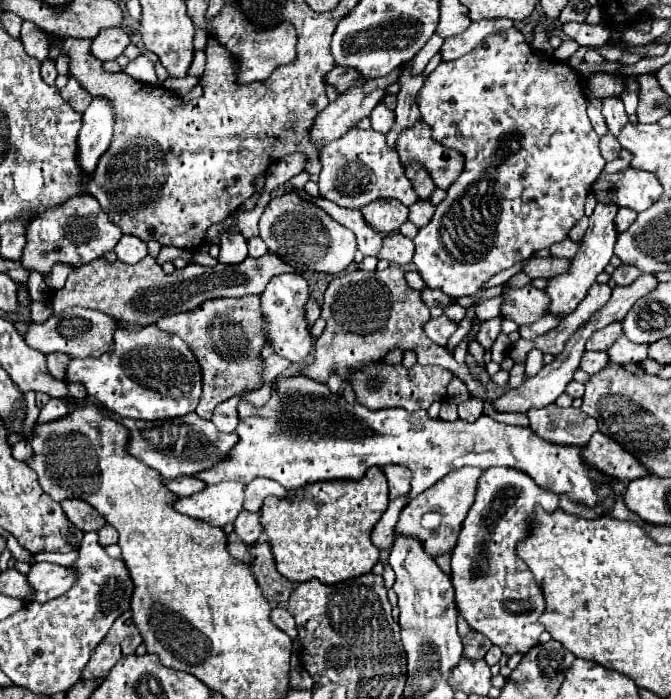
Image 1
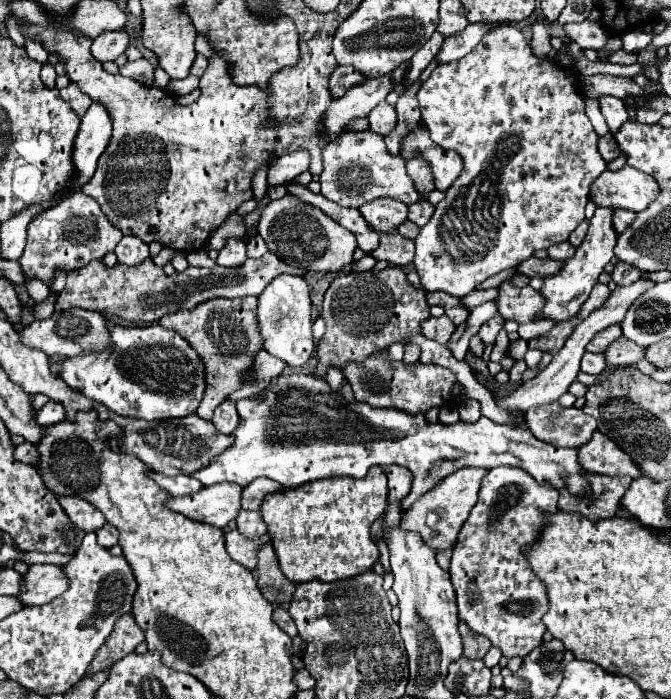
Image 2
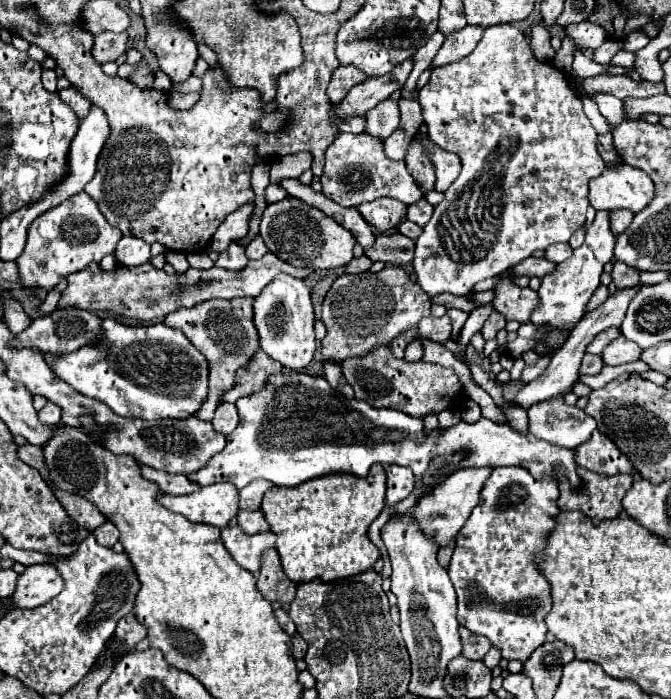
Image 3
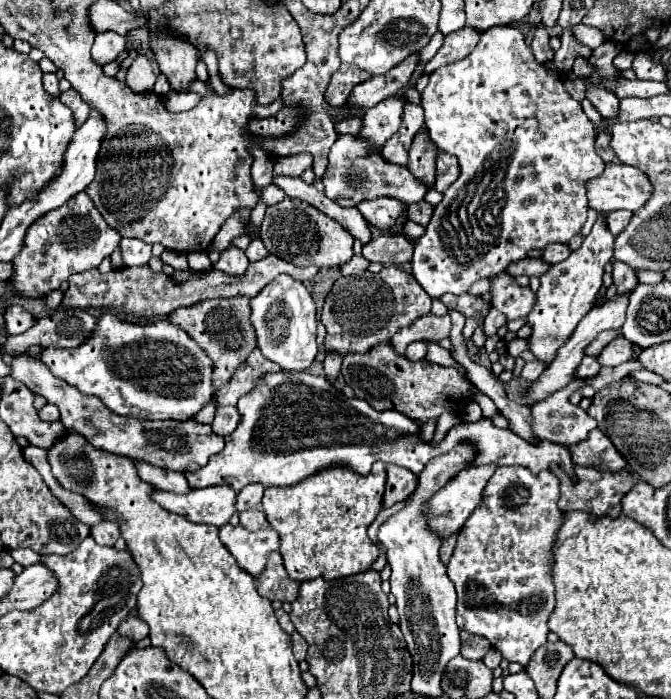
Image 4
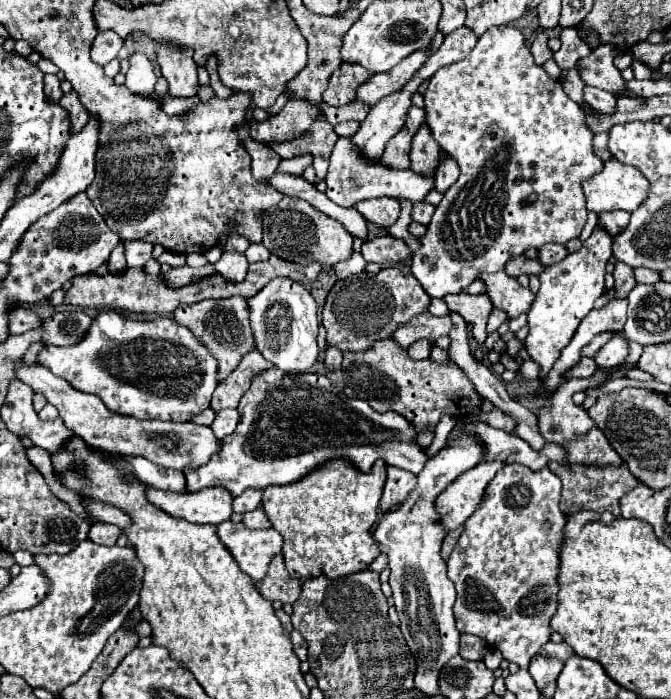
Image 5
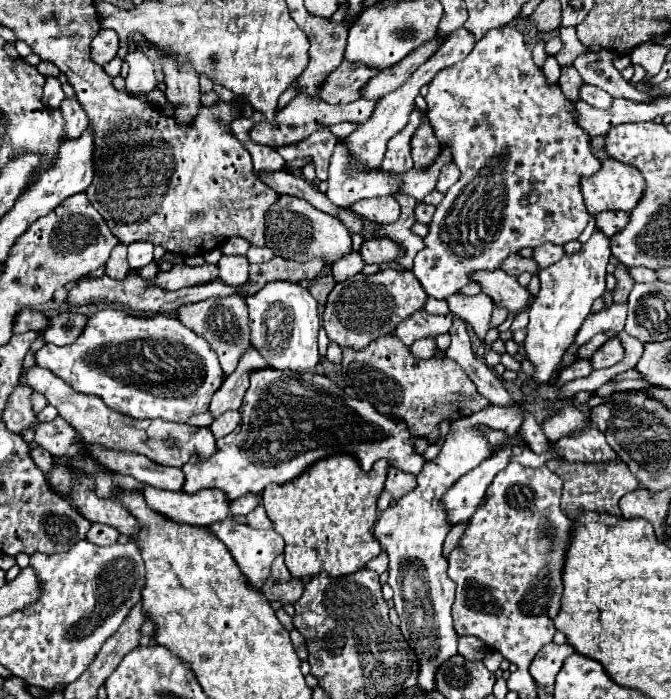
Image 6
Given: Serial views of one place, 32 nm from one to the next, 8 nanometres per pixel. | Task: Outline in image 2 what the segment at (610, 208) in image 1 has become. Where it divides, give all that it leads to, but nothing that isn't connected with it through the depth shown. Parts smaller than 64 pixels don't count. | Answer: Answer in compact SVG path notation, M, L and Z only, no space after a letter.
M604 206L596 208L594 216L590 218L590 226L588 226L582 246L578 246L576 254L570 260L566 260L564 268L556 276L548 276L544 280L542 294L546 298L546 306L542 308L542 312L538 312L538 318L552 318L556 322L562 322L562 320L572 318L580 310L580 306L588 298L592 286L598 282L598 276L602 274L604 266L614 256L612 250L616 244L616 232L612 228L612 216L614 216L614 208L604 208Z

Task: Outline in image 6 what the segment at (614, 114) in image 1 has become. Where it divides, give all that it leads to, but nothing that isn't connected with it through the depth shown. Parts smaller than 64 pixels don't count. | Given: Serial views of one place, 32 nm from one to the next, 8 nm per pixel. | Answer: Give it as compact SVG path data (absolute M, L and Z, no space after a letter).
M584 84L580 88L580 96L586 104L600 108L600 110L610 110L610 106L614 102L614 98L610 98L610 94L606 94L602 88L596 88L596 86L590 86L590 84Z

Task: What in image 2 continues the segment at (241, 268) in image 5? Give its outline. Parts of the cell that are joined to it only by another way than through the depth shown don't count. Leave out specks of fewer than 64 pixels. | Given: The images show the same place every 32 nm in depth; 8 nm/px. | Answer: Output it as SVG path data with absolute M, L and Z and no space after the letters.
M228 238L226 246L220 250L216 264L220 266L240 266L246 262L246 242L242 238Z

